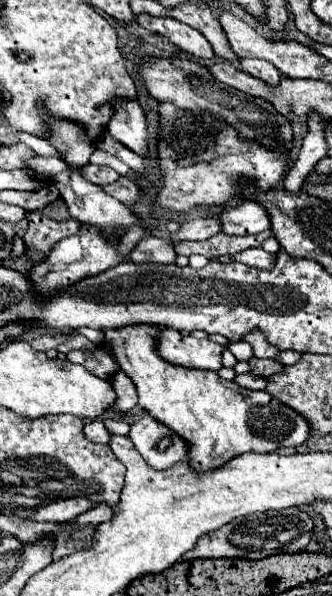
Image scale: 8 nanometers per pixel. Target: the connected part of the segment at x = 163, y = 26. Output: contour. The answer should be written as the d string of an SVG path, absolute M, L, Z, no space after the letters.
M138 16L136 22L150 32L166 36L170 42L174 42L180 50L196 56L196 58L212 58L214 50L210 42L188 24L182 24L174 18L154 18L154 16Z

